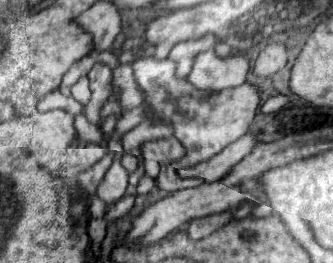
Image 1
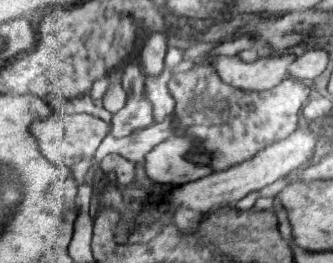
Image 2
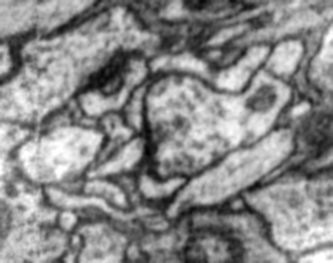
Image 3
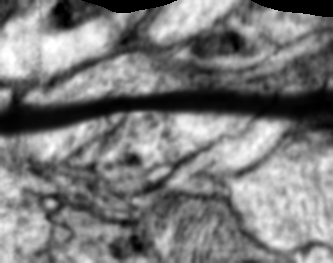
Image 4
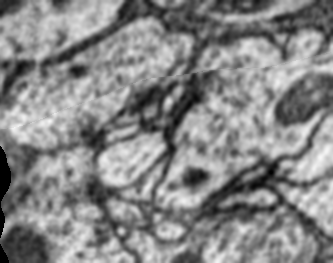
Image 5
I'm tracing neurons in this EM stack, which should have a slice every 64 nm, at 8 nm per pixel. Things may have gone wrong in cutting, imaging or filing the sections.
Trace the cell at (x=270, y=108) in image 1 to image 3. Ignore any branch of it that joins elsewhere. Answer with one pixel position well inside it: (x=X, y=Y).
(x=300, y=109)

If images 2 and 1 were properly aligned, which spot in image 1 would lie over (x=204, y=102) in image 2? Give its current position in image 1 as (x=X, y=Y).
(x=167, y=94)

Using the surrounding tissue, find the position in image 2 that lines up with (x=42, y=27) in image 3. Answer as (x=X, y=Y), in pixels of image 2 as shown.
(x=65, y=4)

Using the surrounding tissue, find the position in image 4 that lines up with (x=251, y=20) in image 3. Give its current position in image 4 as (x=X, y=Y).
(x=253, y=69)

